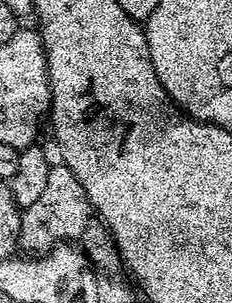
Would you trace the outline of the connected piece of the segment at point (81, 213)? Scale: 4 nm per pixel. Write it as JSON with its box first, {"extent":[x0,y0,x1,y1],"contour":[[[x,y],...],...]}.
{"extent":[17,161,92,253],"contour":[[[58,161],[53,164],[48,173],[48,182],[42,194],[32,205],[28,205],[22,211],[22,224],[18,230],[17,246],[22,247],[26,253],[46,253],[50,248],[65,244],[67,241],[81,240],[84,229],[88,225],[88,221],[92,217],[92,208],[88,193],[84,191],[84,185],[80,185],[80,181],[76,179],[76,173],[72,173],[72,169],[68,169],[66,164]]]}

